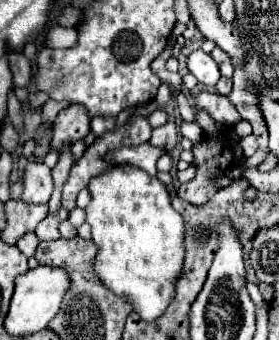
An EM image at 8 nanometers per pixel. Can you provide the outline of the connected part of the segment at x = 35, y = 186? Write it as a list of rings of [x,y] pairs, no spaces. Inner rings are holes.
[[[27,162],[23,170],[23,194],[21,202],[41,204],[51,198],[53,180],[51,170],[43,162]]]

